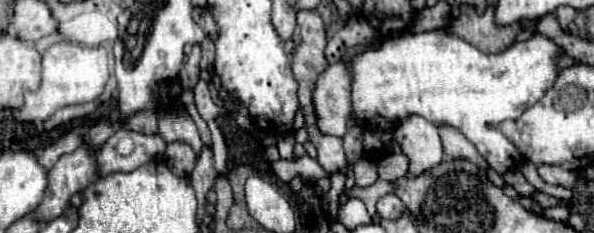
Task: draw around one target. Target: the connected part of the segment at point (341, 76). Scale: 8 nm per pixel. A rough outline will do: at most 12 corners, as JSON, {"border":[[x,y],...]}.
{"border":[[342,61],[316,79],[320,133],[344,137],[352,113]]}

